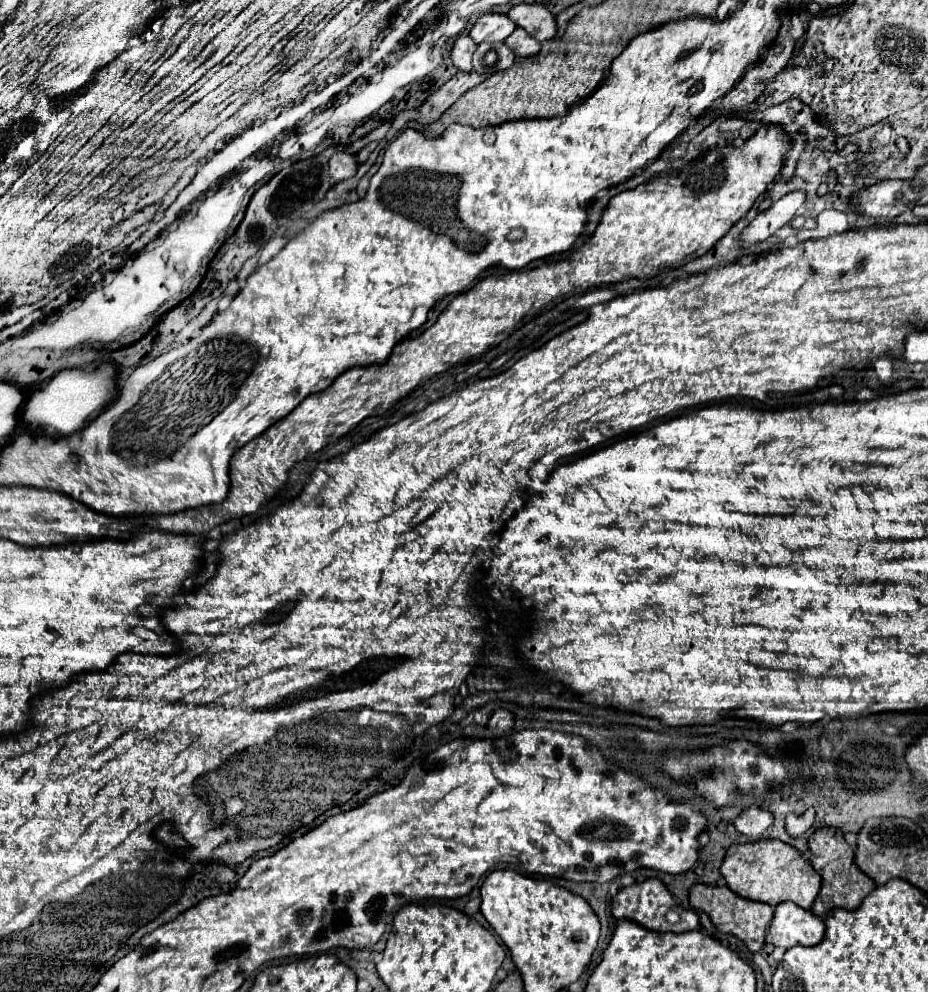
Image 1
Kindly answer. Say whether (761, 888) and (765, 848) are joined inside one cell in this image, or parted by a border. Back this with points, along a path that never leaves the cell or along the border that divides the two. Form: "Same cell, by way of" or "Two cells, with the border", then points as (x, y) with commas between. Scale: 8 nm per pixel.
Same cell, by way of (767, 878)

